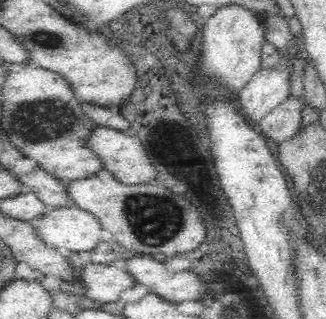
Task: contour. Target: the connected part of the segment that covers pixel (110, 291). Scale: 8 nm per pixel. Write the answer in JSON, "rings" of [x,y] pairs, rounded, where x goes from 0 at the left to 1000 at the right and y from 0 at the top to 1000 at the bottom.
{"rings":[[[270,824],[258,840],[264,928],[307,947],[359,947],[393,909],[423,897],[423,875],[387,831]]]}

